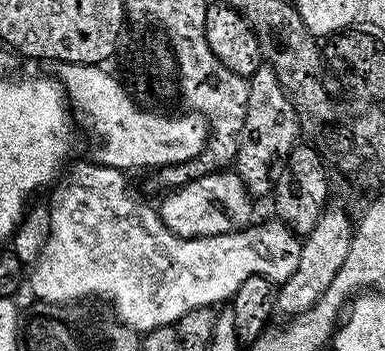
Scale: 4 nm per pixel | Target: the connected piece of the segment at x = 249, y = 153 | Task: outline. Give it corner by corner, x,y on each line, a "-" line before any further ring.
269,64
259,66
258,71
248,80
248,104
246,105
246,115
244,116
244,128
238,137
238,151
234,157
232,166
237,176
246,187
246,193
250,196
254,194
273,195
274,186
280,180
284,163
290,157
296,143
300,138
300,131
297,120
297,111
291,102
291,96
281,87
280,80
277,79
276,72

